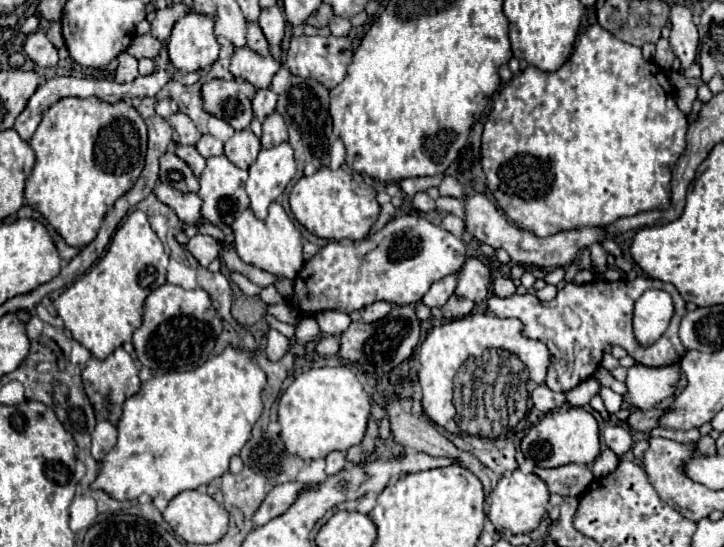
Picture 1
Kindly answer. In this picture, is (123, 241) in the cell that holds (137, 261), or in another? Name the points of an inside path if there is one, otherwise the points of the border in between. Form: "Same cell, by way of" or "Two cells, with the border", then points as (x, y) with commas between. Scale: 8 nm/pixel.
Same cell, by way of (127, 255)

